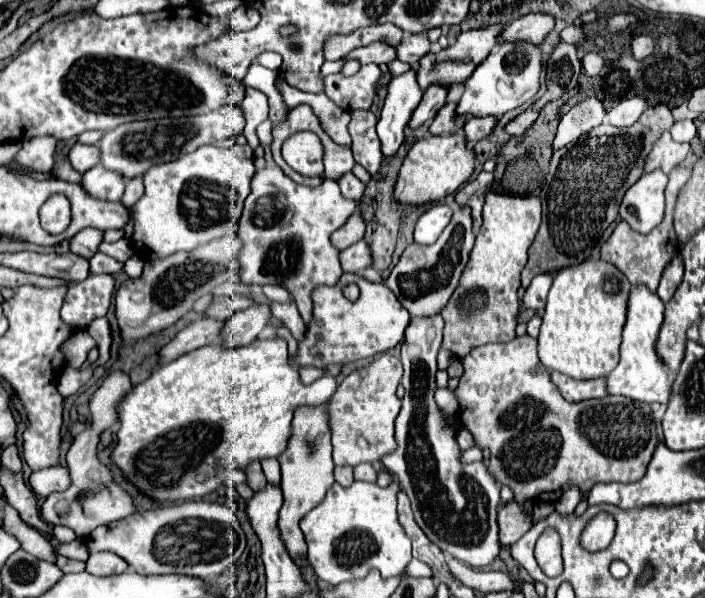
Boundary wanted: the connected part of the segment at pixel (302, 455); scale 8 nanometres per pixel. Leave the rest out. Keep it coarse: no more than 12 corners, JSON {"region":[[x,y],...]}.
{"region":[[300,406],[278,458],[280,538],[306,558],[300,520],[334,484],[328,408]]}

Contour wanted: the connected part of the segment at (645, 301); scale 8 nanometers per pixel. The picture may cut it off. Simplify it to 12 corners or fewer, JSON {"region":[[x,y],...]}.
{"region":[[632,286],[620,364],[608,394],[668,404],[670,372],[654,344],[664,302]]}

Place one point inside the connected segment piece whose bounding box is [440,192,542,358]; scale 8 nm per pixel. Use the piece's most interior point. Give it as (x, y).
(483, 308)

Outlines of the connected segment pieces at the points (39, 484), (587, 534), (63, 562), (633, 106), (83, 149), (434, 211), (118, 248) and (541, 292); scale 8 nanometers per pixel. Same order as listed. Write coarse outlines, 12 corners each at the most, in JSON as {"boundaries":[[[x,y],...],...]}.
{"boundaries":[[[62,464],[32,472],[30,488],[46,498],[70,486]],[[600,512],[588,522],[582,546],[604,550],[614,538],[614,518]],[[54,552],[56,566],[62,572],[84,572],[86,562],[66,558]],[[640,96],[626,98],[608,112],[612,126],[632,126],[646,110]],[[74,144],[68,152],[72,168],[86,172],[100,162],[96,146]],[[434,204],[416,222],[414,242],[432,244],[452,218],[452,208]],[[126,238],[114,244],[102,242],[100,252],[124,264],[134,254]],[[552,274],[536,276],[524,292],[522,306],[546,306]]]}

